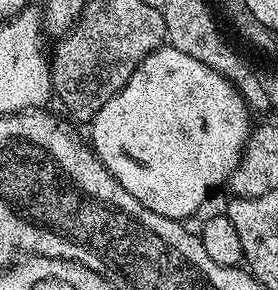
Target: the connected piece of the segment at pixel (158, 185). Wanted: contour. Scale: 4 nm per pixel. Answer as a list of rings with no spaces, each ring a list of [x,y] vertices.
[[[162,47],[147,55],[143,63],[127,79],[123,91],[94,115],[93,141],[91,148],[109,174],[143,207],[155,211],[172,221],[184,222],[205,200],[212,189],[226,184],[235,167],[241,162],[241,152],[249,142],[251,110],[241,98],[241,92],[219,71],[211,71],[199,59],[183,55],[183,51],[172,47]]]

